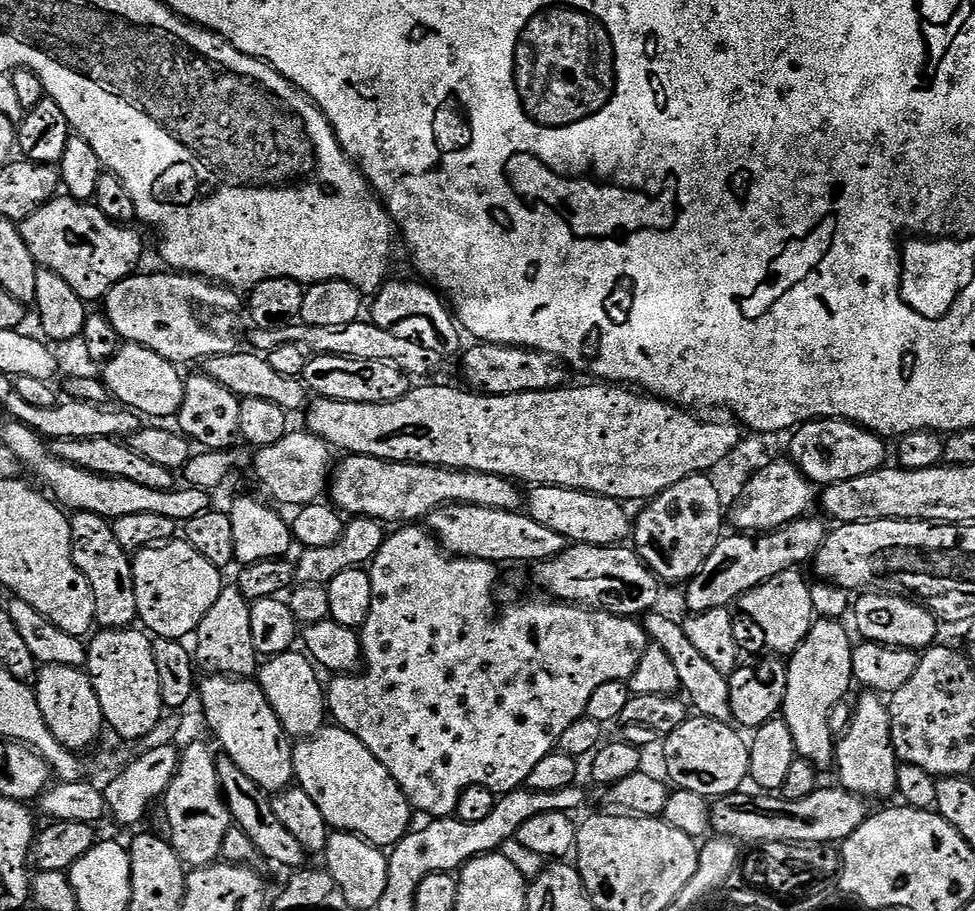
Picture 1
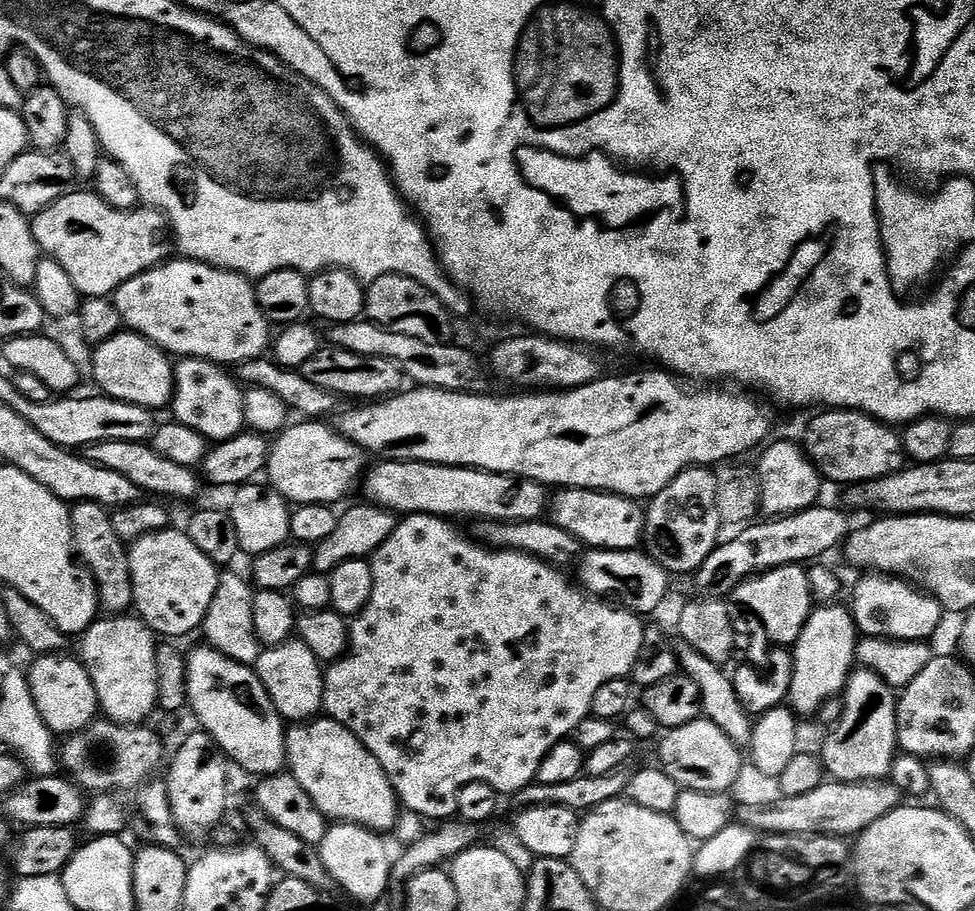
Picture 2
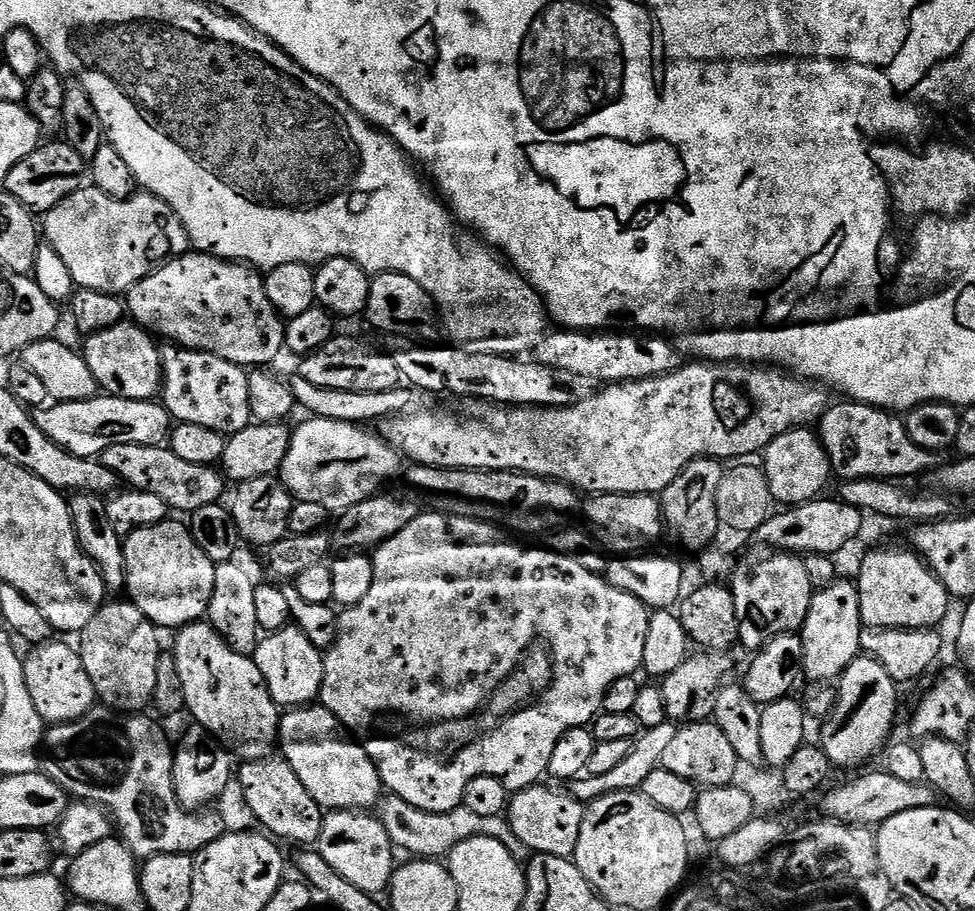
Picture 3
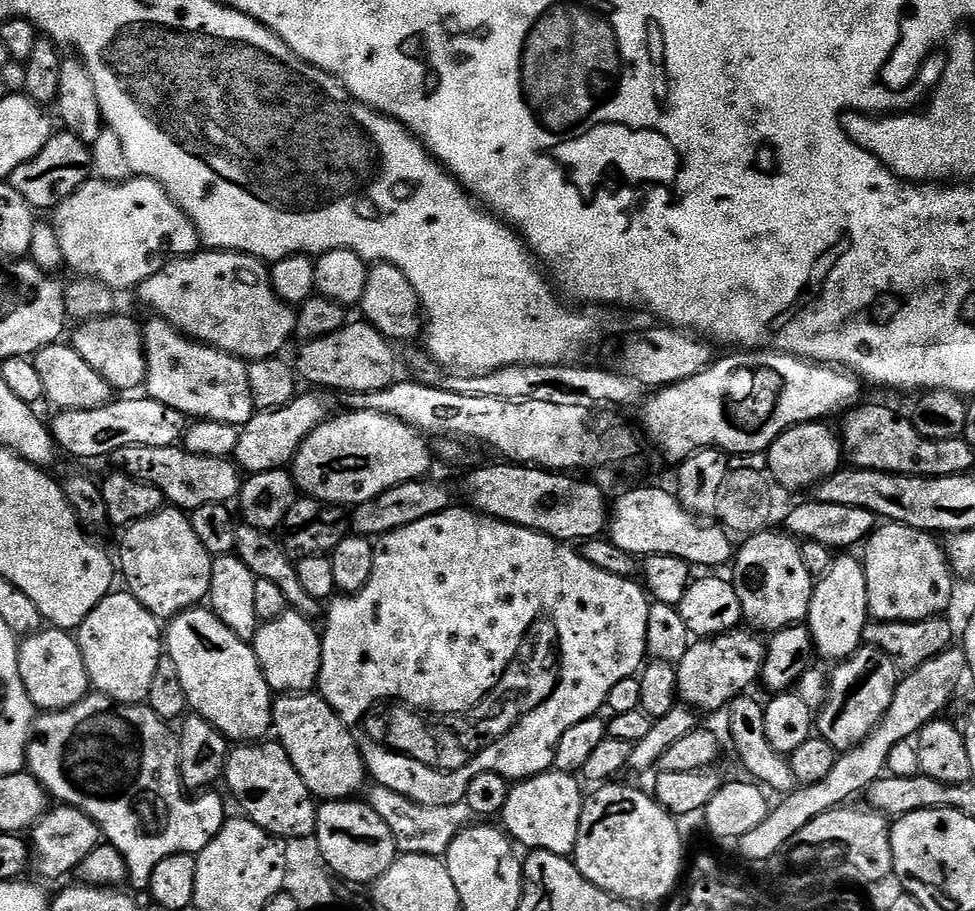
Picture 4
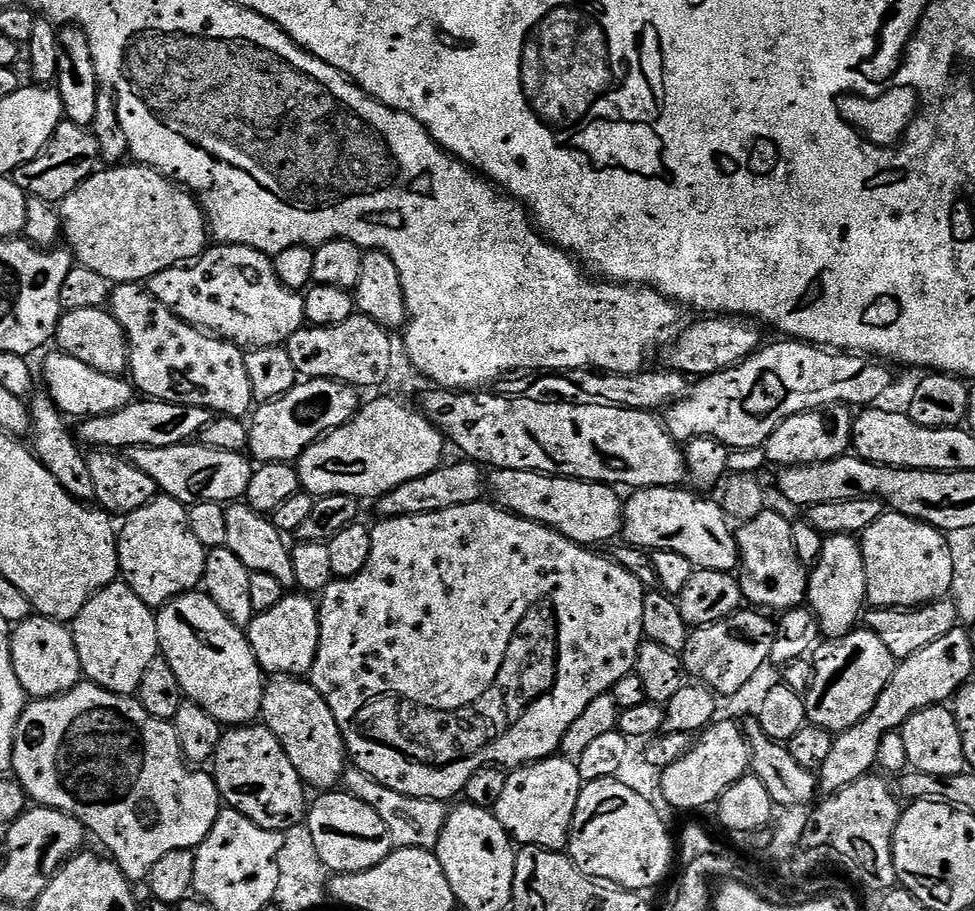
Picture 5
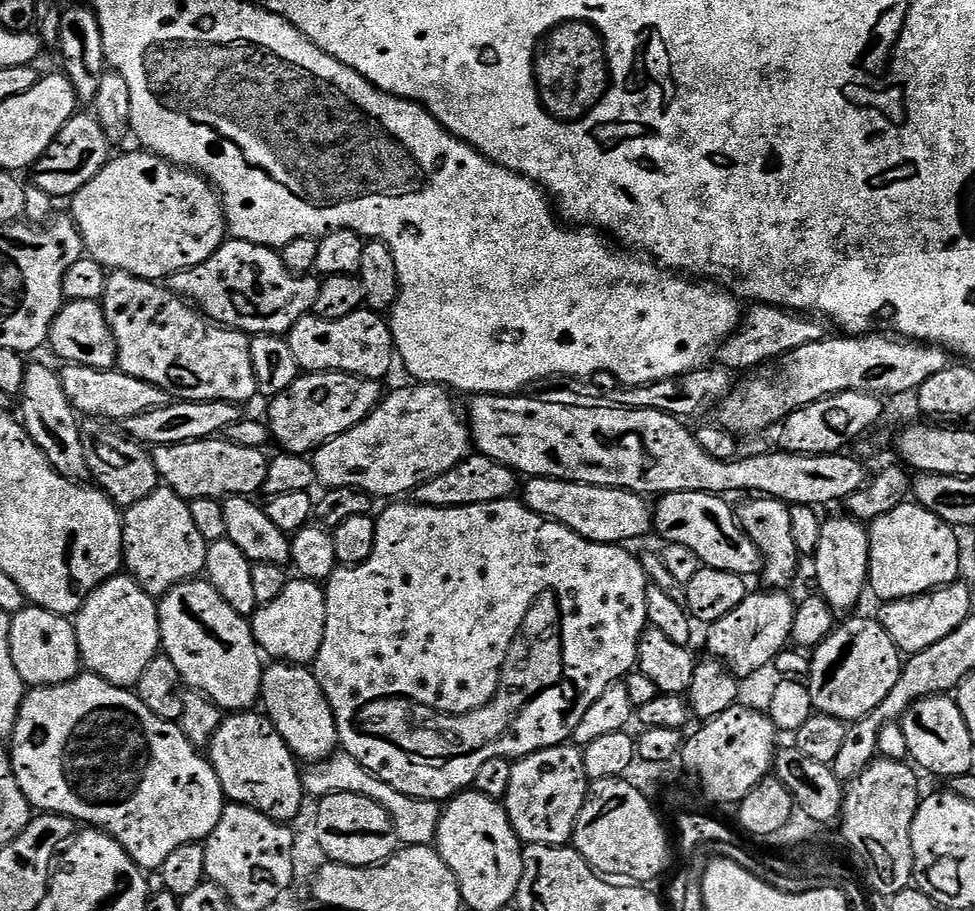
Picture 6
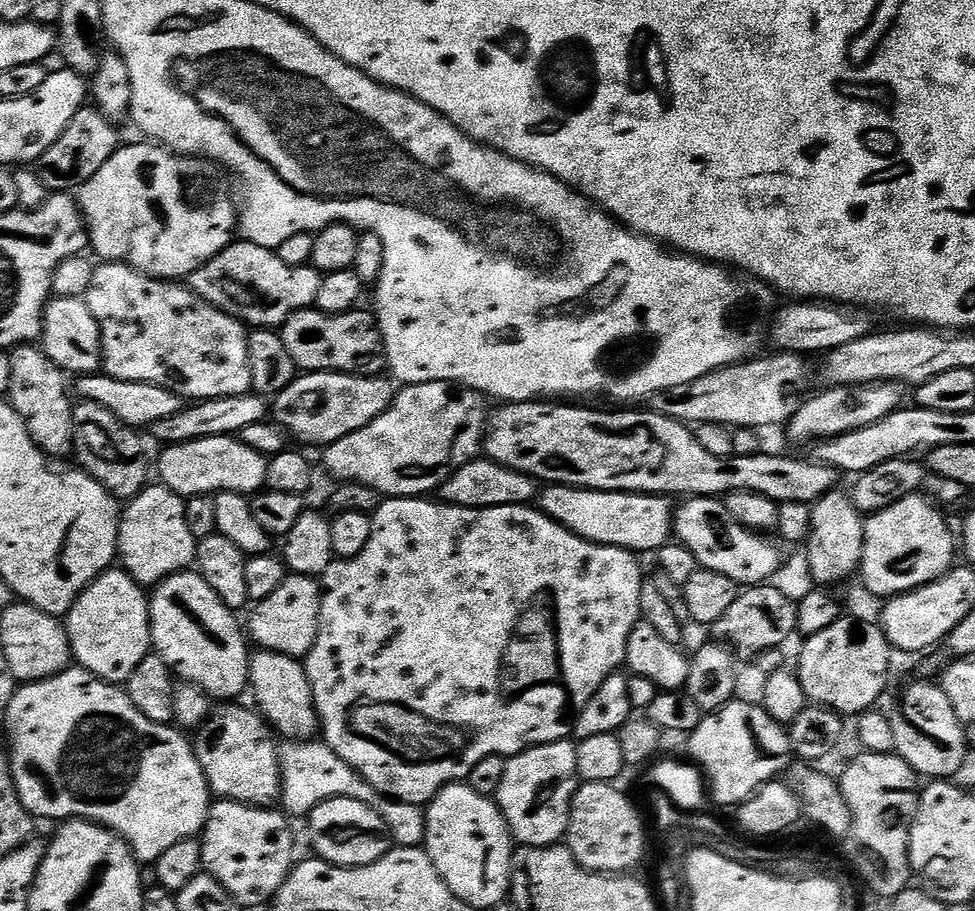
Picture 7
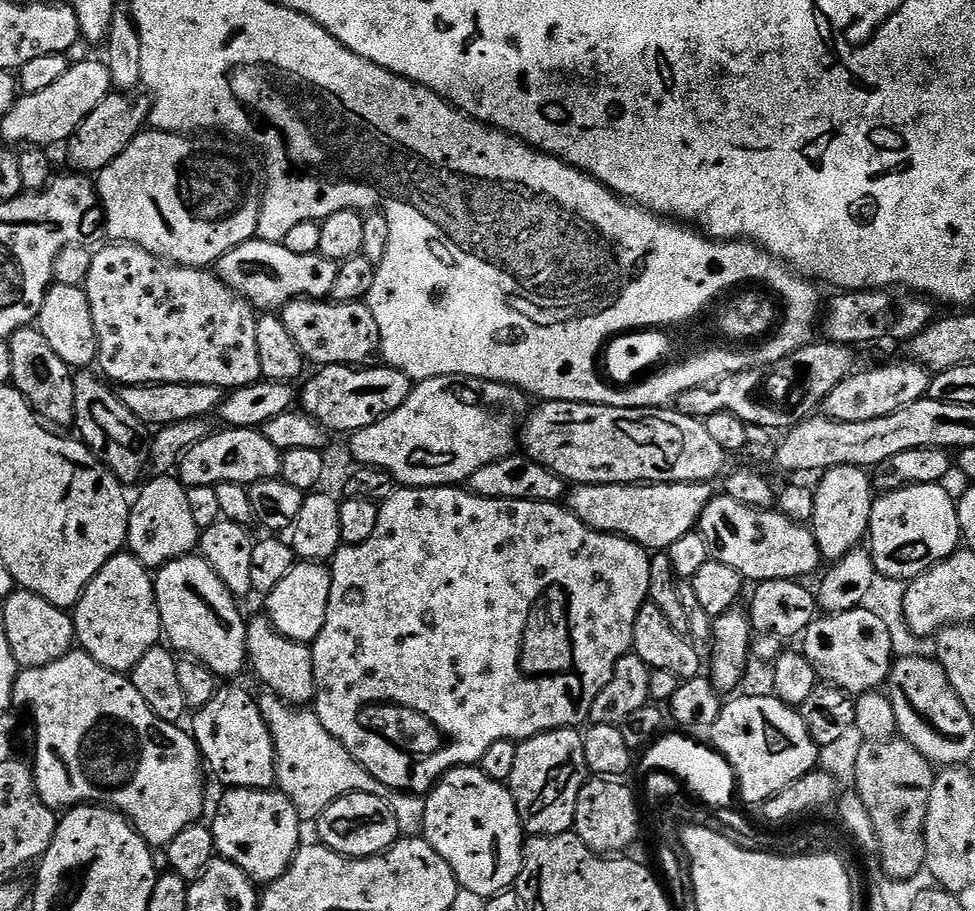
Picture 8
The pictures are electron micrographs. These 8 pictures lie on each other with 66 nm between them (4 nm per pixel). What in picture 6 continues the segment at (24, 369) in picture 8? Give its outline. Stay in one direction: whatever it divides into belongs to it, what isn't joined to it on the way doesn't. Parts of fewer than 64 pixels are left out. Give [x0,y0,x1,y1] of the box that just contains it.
[18,363,90,481]

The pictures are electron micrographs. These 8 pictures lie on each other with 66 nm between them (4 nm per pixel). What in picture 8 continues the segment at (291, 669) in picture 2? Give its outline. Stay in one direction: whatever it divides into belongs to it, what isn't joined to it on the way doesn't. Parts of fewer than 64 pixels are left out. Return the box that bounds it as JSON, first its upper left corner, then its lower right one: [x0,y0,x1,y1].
[263,562,332,645]

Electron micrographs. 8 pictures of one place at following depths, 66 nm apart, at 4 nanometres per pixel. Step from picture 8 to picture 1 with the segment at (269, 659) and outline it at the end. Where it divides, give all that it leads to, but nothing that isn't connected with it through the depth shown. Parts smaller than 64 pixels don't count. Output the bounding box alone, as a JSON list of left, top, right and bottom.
[292,727,414,850]

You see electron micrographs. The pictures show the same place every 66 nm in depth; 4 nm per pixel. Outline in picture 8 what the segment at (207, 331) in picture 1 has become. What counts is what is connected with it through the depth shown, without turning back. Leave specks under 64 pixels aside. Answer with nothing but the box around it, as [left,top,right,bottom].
[214,238,338,310]

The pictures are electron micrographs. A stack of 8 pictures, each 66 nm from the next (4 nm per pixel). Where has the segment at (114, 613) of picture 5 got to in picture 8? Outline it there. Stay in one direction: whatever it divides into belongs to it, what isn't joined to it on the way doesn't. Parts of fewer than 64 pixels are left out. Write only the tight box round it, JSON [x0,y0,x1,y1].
[74,554,162,673]

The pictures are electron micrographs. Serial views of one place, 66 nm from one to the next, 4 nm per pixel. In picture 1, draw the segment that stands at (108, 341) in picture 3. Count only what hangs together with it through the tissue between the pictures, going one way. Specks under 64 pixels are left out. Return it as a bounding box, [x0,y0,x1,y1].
[102,343,185,416]

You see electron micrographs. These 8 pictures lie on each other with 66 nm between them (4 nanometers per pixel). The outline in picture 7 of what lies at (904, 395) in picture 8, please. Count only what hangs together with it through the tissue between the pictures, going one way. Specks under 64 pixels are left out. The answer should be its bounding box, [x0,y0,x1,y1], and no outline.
[786,382,905,442]

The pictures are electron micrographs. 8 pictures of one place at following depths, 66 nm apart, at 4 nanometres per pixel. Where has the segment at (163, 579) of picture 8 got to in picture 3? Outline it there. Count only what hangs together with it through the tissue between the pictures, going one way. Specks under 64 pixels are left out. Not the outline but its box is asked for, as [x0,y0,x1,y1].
[174,622,282,761]

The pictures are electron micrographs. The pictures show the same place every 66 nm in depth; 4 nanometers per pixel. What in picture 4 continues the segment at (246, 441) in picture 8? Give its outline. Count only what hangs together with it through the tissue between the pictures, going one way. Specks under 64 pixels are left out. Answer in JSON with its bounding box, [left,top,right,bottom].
[110,446,242,510]

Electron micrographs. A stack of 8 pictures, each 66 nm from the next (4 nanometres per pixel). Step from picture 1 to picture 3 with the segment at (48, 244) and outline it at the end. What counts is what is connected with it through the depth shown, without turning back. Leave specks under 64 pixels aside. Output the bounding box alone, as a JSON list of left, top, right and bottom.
[42,186,189,294]

